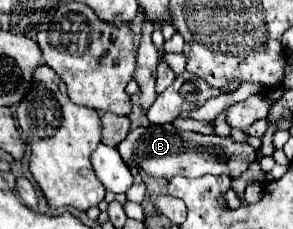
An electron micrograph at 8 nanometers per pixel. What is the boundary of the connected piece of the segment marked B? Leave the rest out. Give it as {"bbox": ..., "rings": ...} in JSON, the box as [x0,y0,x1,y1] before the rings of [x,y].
{"bbox":[116,124,258,180],"rings":[[[172,124],[148,128],[138,126],[130,130],[128,136],[116,148],[128,166],[136,166],[150,178],[164,180],[170,180],[178,174],[186,178],[198,178],[204,174],[226,174],[230,178],[238,178],[258,158],[258,152],[250,144],[240,144],[232,138],[220,138],[216,134],[204,136],[196,132],[182,132]]]}

